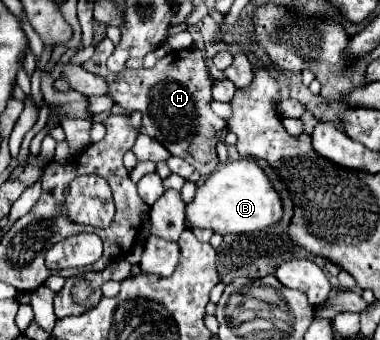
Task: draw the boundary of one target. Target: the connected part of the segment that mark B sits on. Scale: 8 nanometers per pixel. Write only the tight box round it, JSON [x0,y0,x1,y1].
[185,159,283,235]

